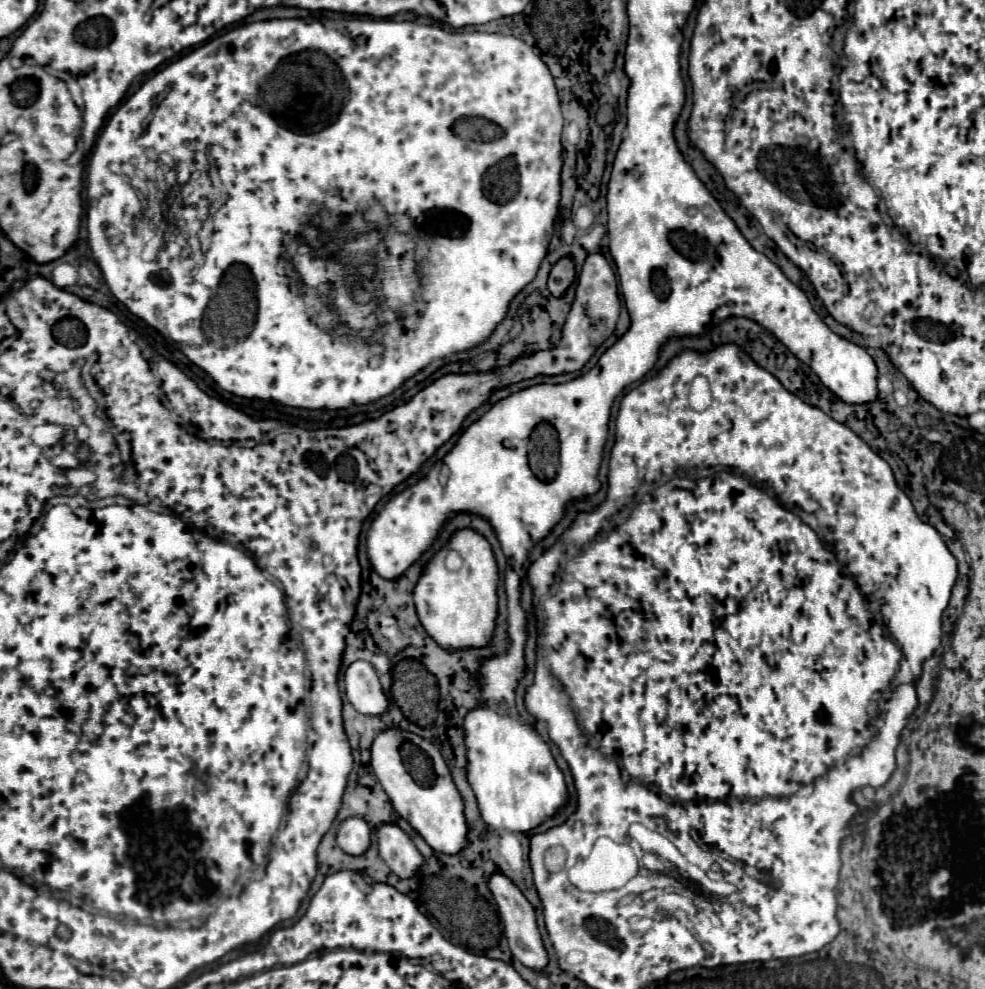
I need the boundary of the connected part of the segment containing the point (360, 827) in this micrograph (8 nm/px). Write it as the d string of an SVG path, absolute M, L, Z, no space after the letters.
M349 818L337 832L337 844L351 856L363 856L371 848L371 828L363 818Z

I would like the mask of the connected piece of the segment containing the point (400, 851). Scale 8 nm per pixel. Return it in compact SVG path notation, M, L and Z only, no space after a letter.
M383 824L377 832L377 840L379 854L395 876L407 880L421 872L425 858L397 824Z

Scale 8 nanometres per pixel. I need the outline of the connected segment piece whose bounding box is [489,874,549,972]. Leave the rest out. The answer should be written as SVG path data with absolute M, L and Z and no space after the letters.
M493 874L489 878L489 890L493 892L495 900L497 900L497 906L499 906L499 916L501 916L501 922L503 922L503 930L505 930L505 936L509 940L509 948L511 948L511 954L521 962L525 964L527 968L531 970L537 970L539 968L547 968L549 964L549 954L543 946L543 940L541 940L541 934L539 934L539 928L535 924L535 912L533 912L533 906L527 902L527 898L523 896L523 892L503 874Z

